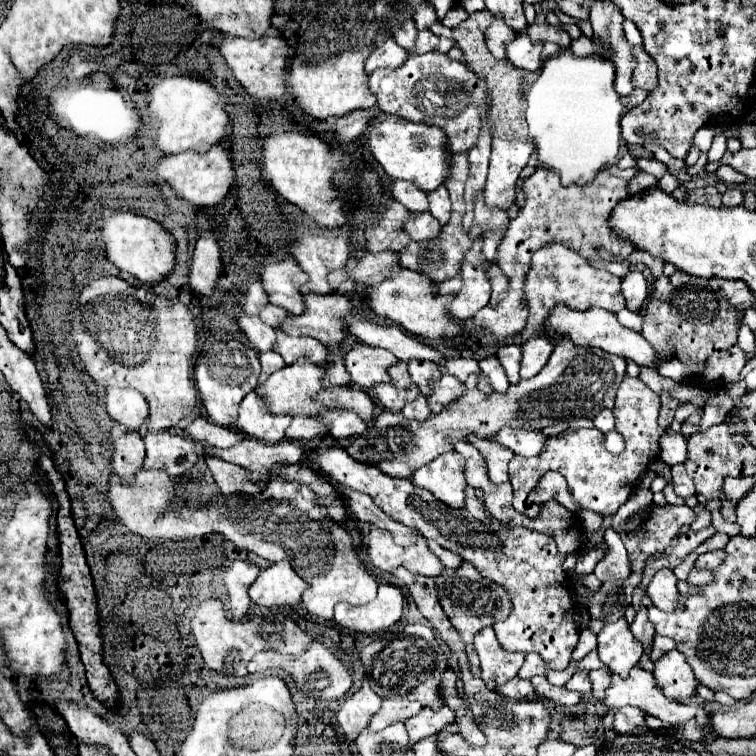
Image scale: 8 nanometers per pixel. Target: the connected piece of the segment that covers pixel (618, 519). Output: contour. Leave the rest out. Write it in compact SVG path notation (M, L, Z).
M635 490L635 494L627 500L627 504L623 504L623 508L619 508L619 512L613 516L613 522L611 522L611 528L615 532L619 532L619 528L637 512L645 510L647 506L651 506L653 502L653 494L651 490Z

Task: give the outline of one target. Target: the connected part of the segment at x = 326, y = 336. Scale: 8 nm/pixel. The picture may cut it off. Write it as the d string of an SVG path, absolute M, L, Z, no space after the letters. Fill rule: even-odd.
M303 294L305 312L303 316L293 316L293 334L313 336L319 342L333 344L343 342L345 324L343 318L351 312L351 302L343 294Z

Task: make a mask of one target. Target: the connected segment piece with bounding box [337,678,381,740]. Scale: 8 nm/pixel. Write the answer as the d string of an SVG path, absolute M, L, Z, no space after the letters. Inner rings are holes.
M367 678L363 680L363 686L355 692L349 694L337 712L337 724L345 732L349 740L355 740L357 734L369 724L371 714L375 714L381 706L381 698L371 690Z

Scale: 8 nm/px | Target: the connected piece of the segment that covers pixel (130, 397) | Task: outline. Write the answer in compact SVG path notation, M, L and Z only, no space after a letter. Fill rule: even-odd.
M109 388L105 396L107 414L127 428L127 432L137 430L149 416L147 400L137 390Z

